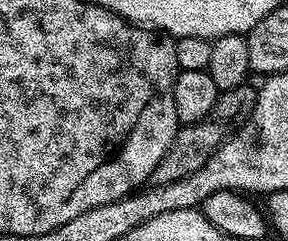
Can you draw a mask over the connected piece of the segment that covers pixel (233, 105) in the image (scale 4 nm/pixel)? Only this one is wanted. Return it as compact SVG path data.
M246 81L230 91L218 94L211 113L198 123L186 123L178 130L177 136L171 141L167 153L163 153L163 161L155 165L151 180L154 187L166 187L175 181L183 181L195 173L195 169L203 169L203 165L213 154L220 149L227 136L252 113L257 100L257 87L252 82Z

